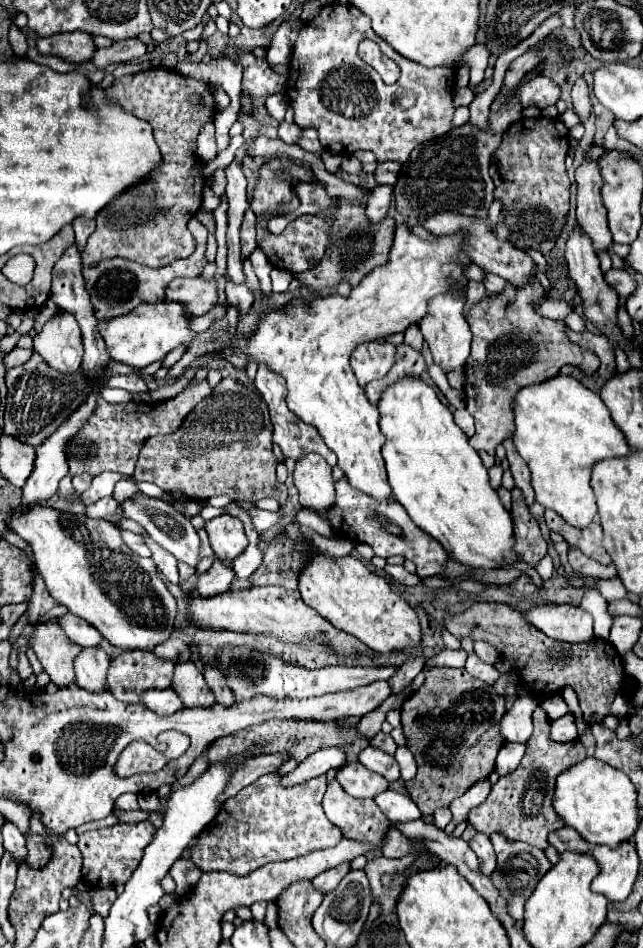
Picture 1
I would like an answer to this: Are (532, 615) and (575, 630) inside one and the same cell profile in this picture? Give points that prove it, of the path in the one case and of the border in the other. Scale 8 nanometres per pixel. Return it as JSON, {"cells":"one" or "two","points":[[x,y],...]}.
{"cells":"one","points":[[555,618]]}

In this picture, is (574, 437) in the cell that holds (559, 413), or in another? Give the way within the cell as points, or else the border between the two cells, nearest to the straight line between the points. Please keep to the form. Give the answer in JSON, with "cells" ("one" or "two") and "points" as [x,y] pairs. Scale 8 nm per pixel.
{"cells":"one","points":[[560,428]]}

